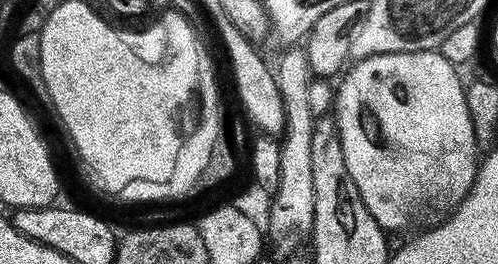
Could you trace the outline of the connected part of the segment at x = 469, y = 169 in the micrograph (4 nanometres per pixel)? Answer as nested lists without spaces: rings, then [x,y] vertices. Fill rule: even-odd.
[[[420,50],[415,53],[381,53],[375,56],[358,59],[342,75],[342,82],[336,87],[333,101],[333,121],[337,125],[340,136],[340,144],[343,148],[343,160],[346,161],[348,175],[360,192],[360,198],[367,206],[382,230],[392,232],[392,230],[403,230],[415,226],[421,222],[429,224],[452,211],[462,202],[467,192],[477,178],[477,167],[479,165],[479,151],[477,149],[476,137],[472,126],[469,110],[466,104],[465,84],[462,83],[458,74],[458,69],[453,63],[447,61],[439,50]]]

